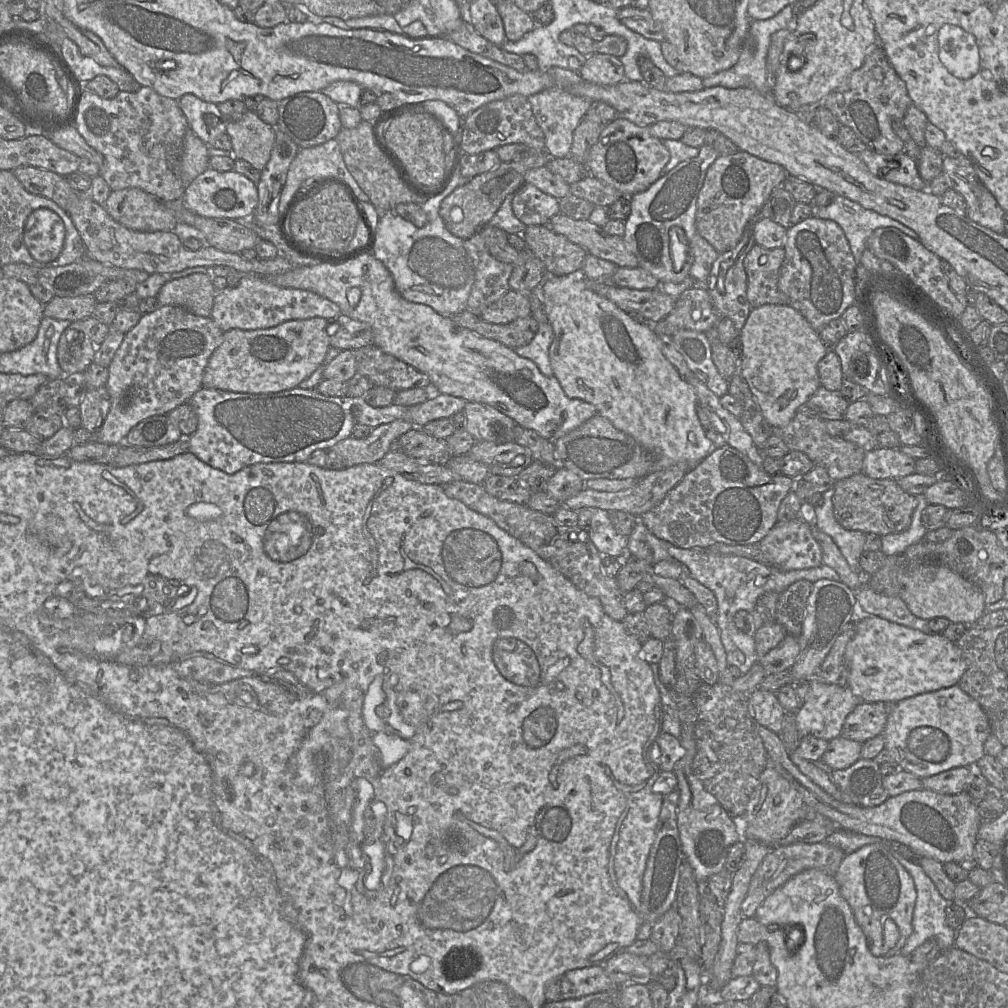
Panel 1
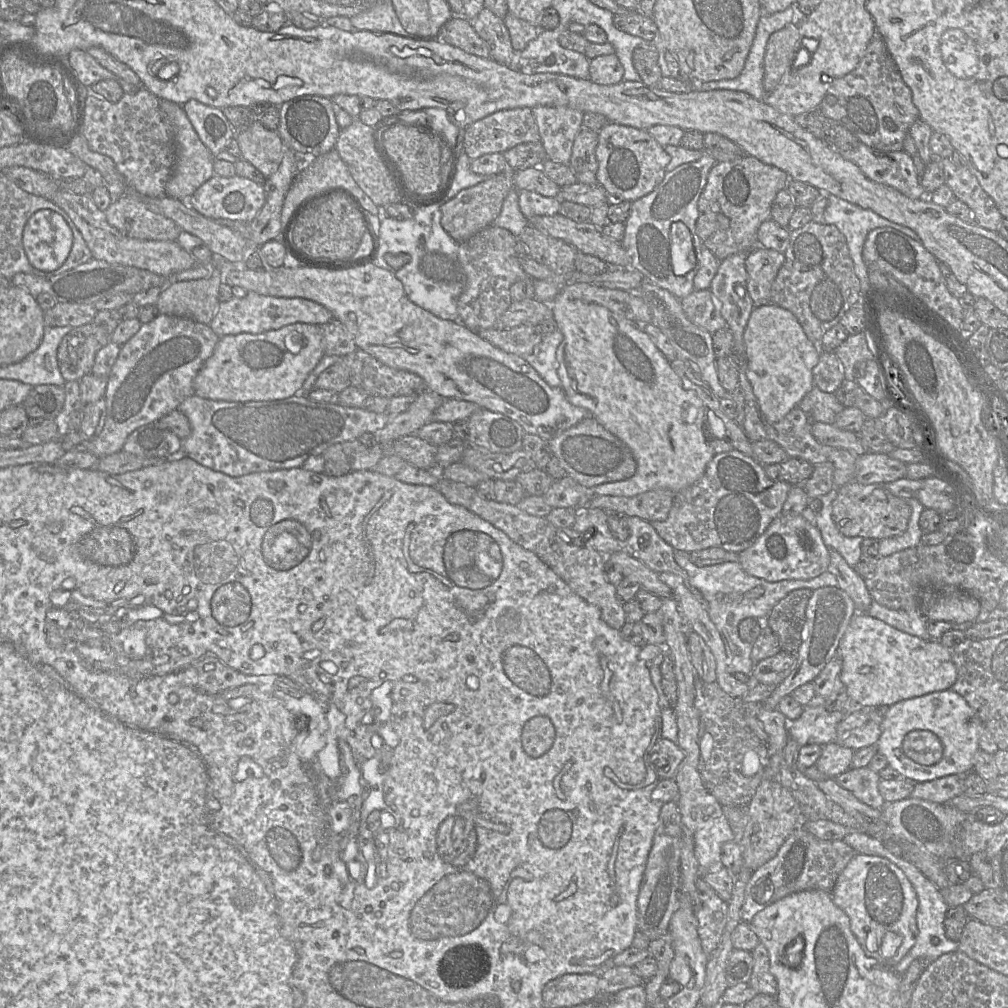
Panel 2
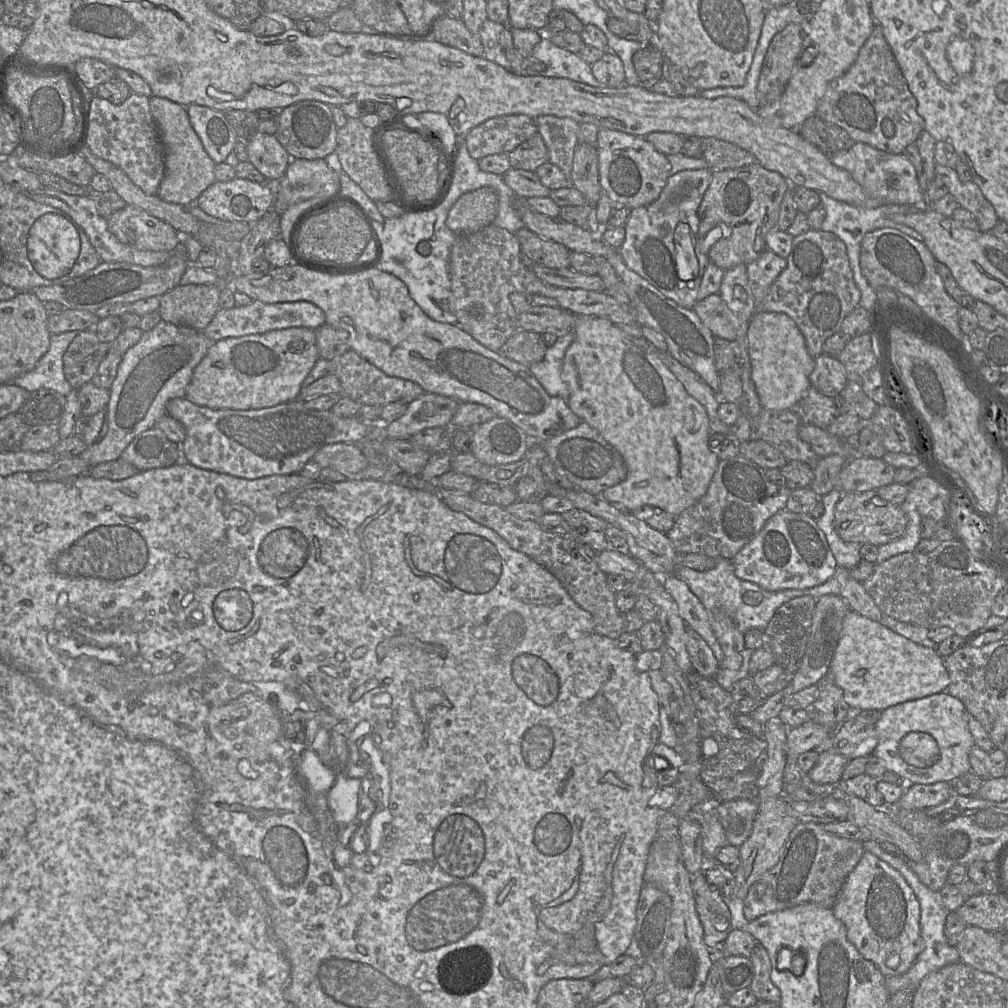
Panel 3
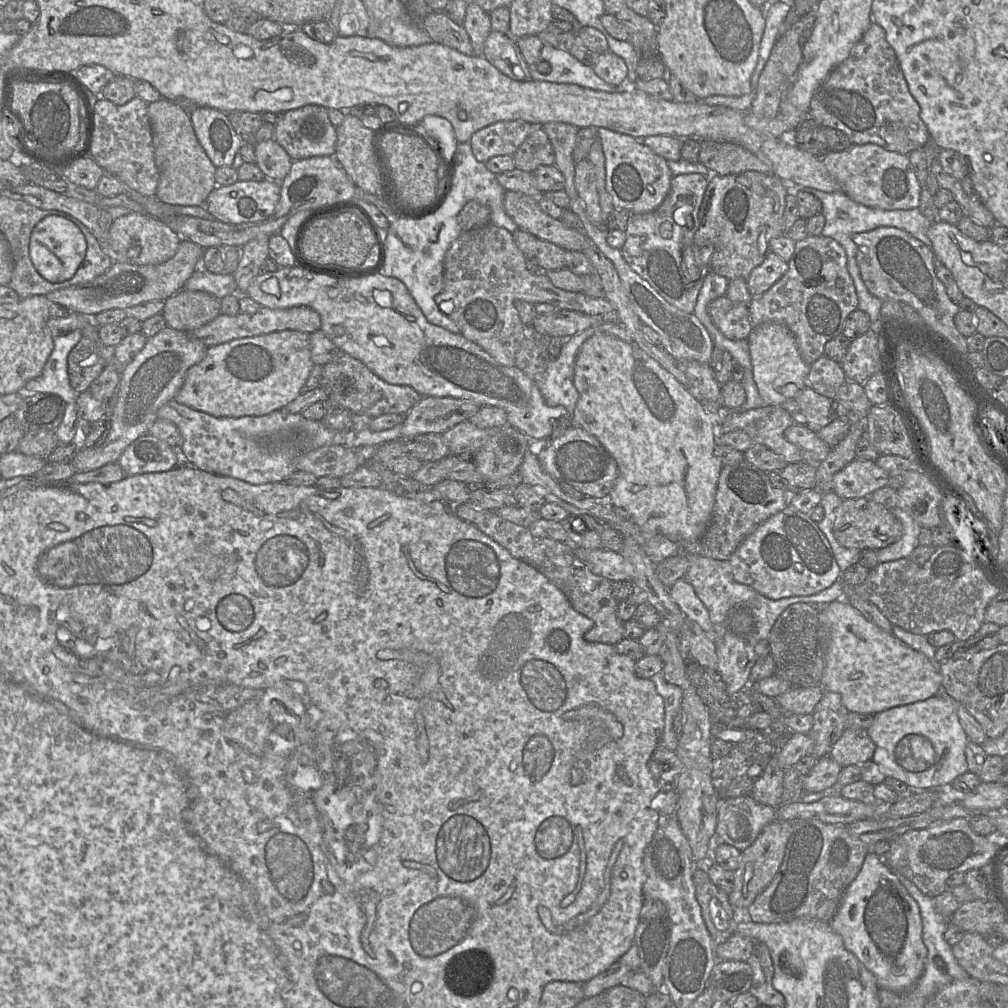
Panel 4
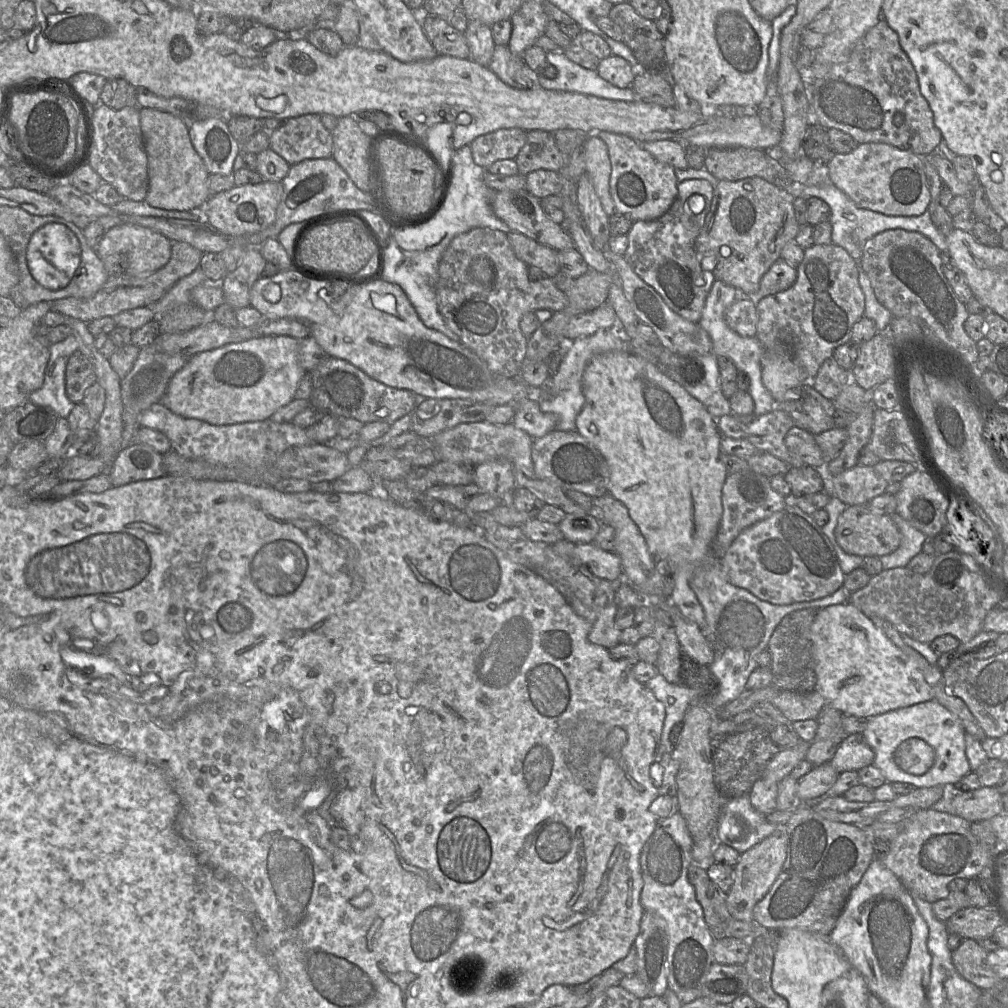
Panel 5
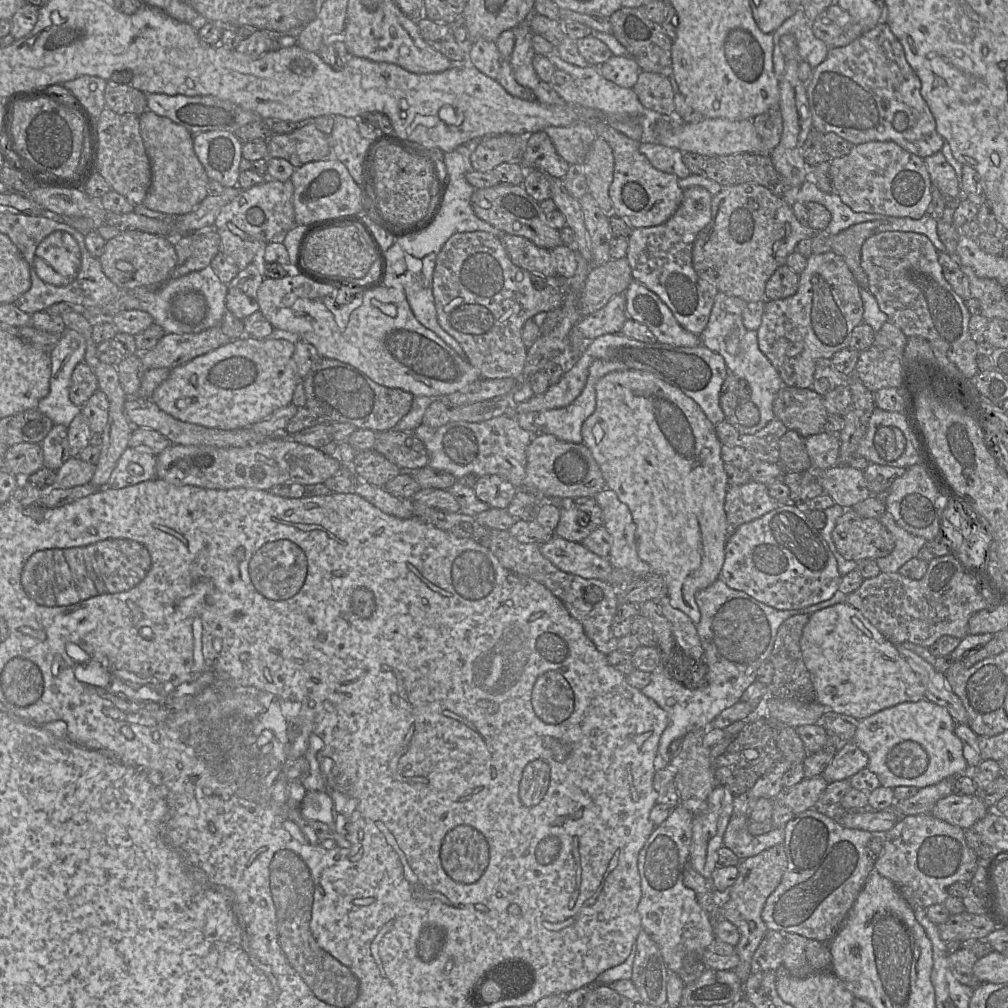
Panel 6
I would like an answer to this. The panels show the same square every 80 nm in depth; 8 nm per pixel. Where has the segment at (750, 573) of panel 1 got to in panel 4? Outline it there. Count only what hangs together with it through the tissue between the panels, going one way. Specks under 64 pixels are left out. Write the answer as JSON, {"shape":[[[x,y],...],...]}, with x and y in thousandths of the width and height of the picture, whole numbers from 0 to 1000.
{"shape":[[[684,550],[683,555],[684,563],[679,574],[687,580],[690,590],[702,605],[706,619],[704,632],[712,651],[710,666],[718,676],[724,690],[743,681],[744,666],[751,656],[748,641],[755,635],[762,635],[769,616],[782,601],[789,598],[822,599],[836,593],[835,576],[830,576],[808,590],[765,595],[746,582],[730,577],[723,556],[701,554],[691,550]]]}

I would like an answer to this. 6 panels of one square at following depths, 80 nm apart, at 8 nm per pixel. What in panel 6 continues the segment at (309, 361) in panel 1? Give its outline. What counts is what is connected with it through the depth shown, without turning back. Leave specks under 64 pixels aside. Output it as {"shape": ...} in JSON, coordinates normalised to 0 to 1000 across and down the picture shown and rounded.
{"shape":[[[241,333],[195,353],[184,361],[170,366],[169,372],[152,389],[150,397],[171,414],[190,421],[231,427],[249,424],[271,409],[290,400],[291,390],[298,378],[291,357],[293,340],[274,334],[253,336]]]}

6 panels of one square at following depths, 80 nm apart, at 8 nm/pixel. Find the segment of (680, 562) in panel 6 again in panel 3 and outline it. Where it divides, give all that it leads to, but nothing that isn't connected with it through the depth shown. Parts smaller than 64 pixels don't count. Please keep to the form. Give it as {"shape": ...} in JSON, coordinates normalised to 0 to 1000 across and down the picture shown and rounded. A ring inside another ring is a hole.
{"shape":[[[572,313],[570,324],[567,329],[569,331],[569,337],[561,349],[557,368],[557,375],[565,387],[563,402],[576,418],[581,419],[592,427],[603,439],[614,447],[623,465],[621,475],[599,486],[595,493],[617,506],[622,506],[624,509],[635,503],[644,501],[657,505],[669,513],[673,512],[700,490],[713,459],[711,451],[703,445],[704,425],[700,406],[680,387],[678,381],[652,352],[653,346],[639,333],[636,335],[628,334],[601,315],[583,313]],[[663,570],[655,573],[660,585],[672,598],[675,610],[682,621],[690,626],[706,644],[713,662],[717,654],[717,646],[705,623],[698,600],[686,586],[682,578],[674,572]]]}

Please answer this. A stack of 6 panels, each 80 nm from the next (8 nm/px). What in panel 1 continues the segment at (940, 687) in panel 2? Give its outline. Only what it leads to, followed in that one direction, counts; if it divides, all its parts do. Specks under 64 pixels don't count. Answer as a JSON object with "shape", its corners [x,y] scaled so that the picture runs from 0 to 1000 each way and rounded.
{"shape":[[[852,610],[848,629],[840,642],[840,681],[856,696],[892,696],[893,694],[949,680],[959,657],[948,638],[935,629],[918,629],[868,610]]]}

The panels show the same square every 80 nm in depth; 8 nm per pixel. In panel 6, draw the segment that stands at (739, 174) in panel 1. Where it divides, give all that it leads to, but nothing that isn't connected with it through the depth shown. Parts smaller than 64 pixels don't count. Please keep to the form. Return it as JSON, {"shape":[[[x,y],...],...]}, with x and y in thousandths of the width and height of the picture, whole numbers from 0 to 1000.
{"shape":[[[749,181],[736,182],[731,184],[716,185],[714,190],[706,195],[706,208],[704,220],[692,231],[687,247],[687,261],[688,266],[694,275],[696,267],[708,267],[711,270],[711,275],[708,279],[708,284],[713,290],[720,293],[733,295],[740,299],[752,300],[759,296],[760,281],[767,273],[769,268],[780,262],[781,255],[784,251],[790,248],[791,242],[801,236],[807,236],[813,229],[805,226],[804,224],[797,224],[790,216],[786,204],[784,204],[776,195],[769,193],[762,187],[751,183]]]}

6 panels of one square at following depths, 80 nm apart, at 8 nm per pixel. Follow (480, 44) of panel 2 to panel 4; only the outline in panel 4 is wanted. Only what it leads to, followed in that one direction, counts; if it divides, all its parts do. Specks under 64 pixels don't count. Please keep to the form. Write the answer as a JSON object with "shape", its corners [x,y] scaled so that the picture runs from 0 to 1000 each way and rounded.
{"shape":[[[441,11],[426,12],[417,20],[417,26],[430,42],[449,48],[463,56],[472,55],[460,26],[448,21]]]}

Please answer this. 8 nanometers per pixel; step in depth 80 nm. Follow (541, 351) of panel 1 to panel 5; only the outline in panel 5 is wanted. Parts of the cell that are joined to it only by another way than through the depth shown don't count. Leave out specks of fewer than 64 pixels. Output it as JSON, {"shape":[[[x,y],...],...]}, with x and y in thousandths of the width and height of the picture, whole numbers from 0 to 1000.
{"shape":[[[612,319],[606,325],[596,325],[585,333],[568,337],[567,343],[560,352],[552,371],[545,373],[536,385],[539,389],[539,393],[535,397],[537,408],[551,410],[555,413],[552,427],[570,428],[572,425],[571,415],[580,400],[577,389],[577,371],[584,357],[594,350],[618,348],[618,345],[621,344],[619,338],[622,336],[625,335],[621,332],[617,322]]]}

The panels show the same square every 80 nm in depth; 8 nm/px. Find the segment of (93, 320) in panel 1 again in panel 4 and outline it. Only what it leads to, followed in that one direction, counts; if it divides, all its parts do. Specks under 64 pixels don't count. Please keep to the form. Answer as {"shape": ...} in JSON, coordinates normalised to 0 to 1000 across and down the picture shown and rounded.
{"shape":[[[81,333],[66,354],[69,382],[77,391],[85,388],[100,371],[104,362],[105,359],[93,339]]]}

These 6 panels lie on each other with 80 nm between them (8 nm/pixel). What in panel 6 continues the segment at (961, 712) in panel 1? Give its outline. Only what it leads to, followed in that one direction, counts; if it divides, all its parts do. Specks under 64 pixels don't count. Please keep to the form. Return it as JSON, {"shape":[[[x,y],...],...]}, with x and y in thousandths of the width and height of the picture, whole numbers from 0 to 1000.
{"shape":[[[915,693],[888,699],[853,714],[845,734],[861,750],[860,762],[870,769],[874,780],[914,783],[961,766],[947,720],[938,702]]]}

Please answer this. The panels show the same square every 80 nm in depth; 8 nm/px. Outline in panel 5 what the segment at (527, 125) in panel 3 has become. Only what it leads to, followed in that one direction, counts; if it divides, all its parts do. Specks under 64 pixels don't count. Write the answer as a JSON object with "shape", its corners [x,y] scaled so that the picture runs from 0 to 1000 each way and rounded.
{"shape":[[[499,127],[477,134],[466,143],[469,159],[482,168],[491,160],[511,158],[522,137],[523,130],[516,127]]]}

